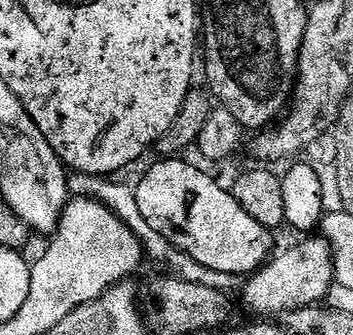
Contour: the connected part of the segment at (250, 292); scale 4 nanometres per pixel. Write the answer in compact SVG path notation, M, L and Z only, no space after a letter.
M320 235L306 237L309 238L291 246L286 253L278 252L246 280L249 282L245 285L245 305L251 312L261 316L258 318L273 319L293 309L324 302L329 288L334 288L333 248Z

